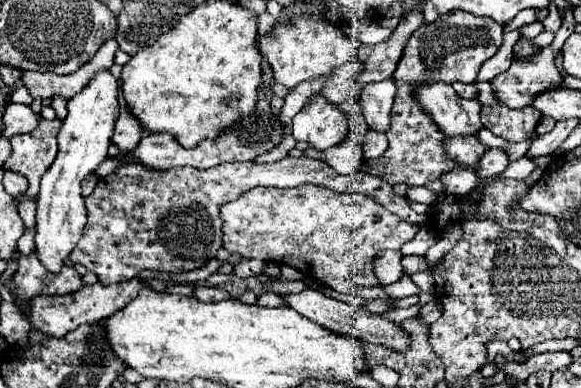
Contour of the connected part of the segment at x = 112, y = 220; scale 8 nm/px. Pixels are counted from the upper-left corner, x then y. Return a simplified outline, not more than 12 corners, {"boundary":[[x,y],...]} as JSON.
{"boundary":[[324,161],[152,171],[120,165],[86,197],[70,261],[102,285],[198,269],[222,203],[252,187],[362,193],[408,223],[384,179]]}

